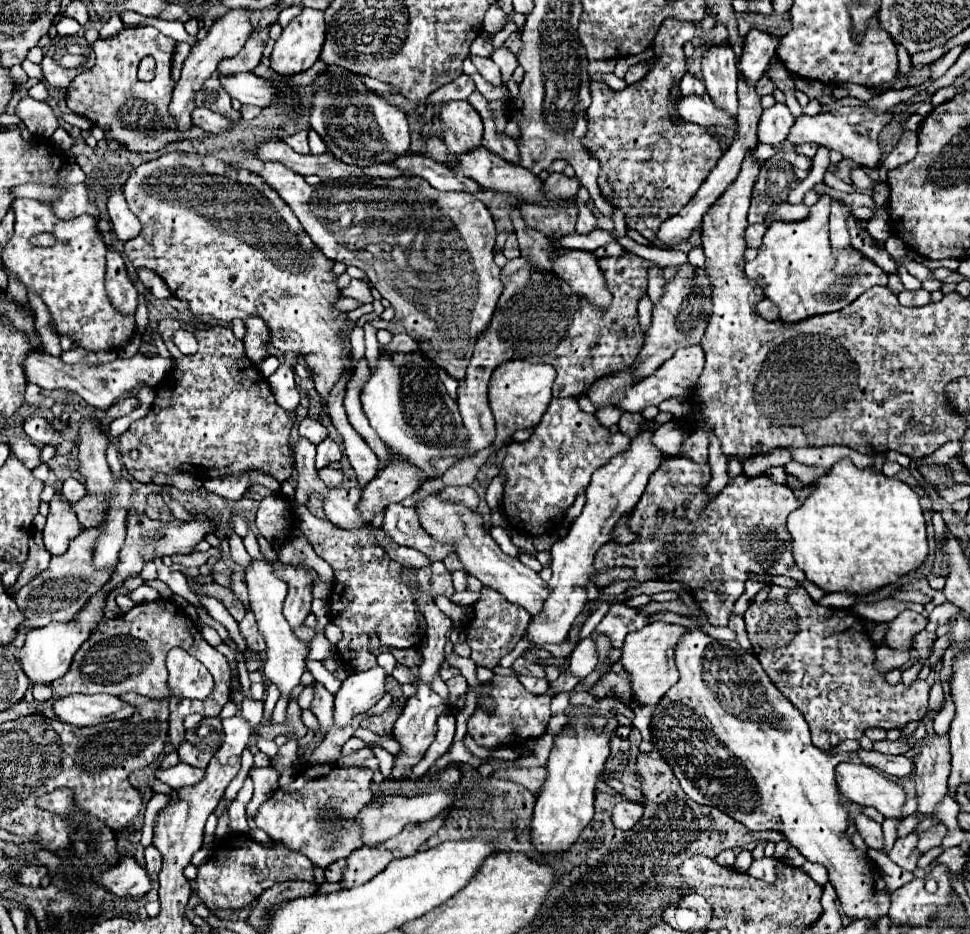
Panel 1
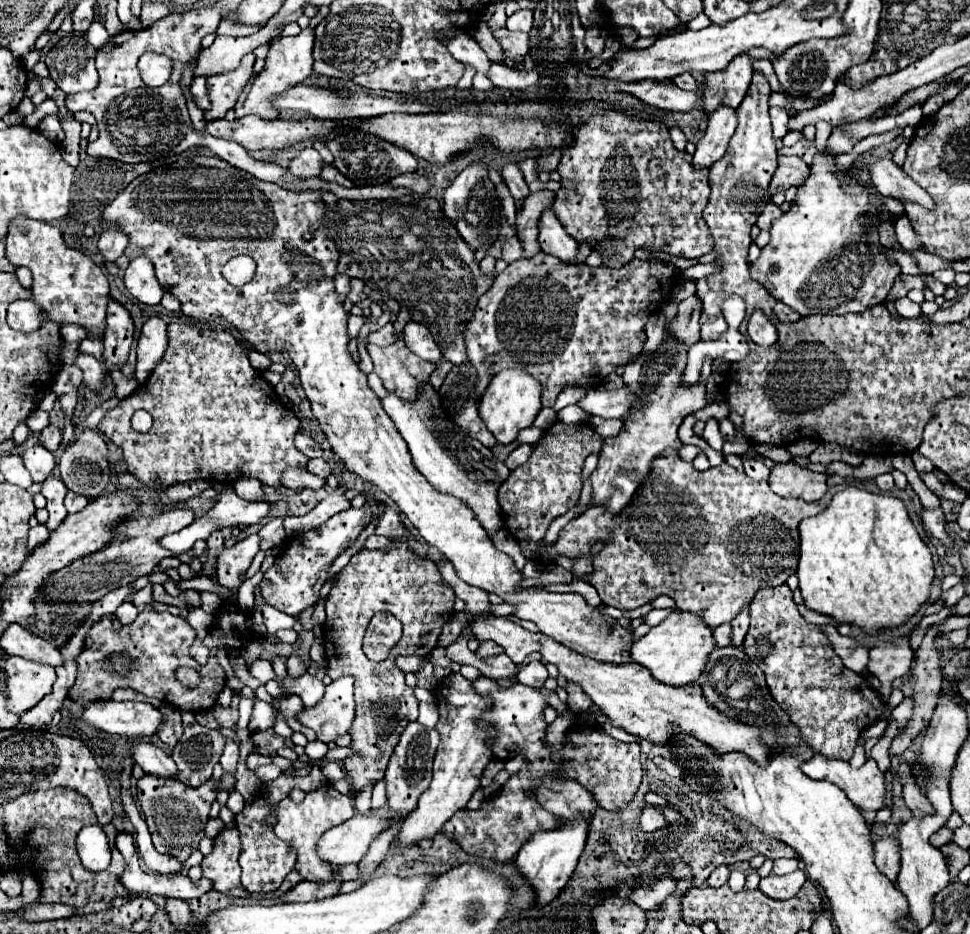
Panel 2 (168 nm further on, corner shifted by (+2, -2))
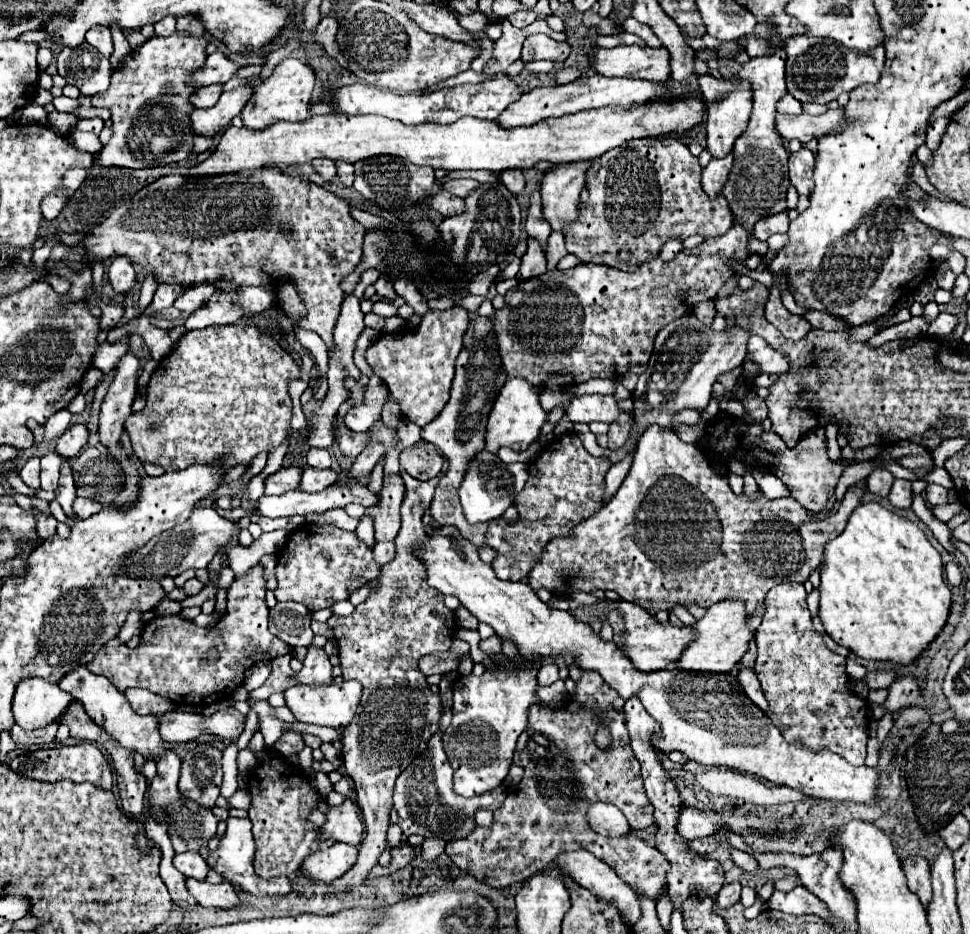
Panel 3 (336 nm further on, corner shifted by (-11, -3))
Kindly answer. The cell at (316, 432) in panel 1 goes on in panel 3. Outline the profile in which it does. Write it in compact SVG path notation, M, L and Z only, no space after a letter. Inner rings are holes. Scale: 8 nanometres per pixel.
M313 448L311 452L307 452L307 464L313 468L329 468L331 466L331 456L327 448Z

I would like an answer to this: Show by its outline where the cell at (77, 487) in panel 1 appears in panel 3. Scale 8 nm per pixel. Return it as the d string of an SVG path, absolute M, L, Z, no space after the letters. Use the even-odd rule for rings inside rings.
M77 498L77 500L73 502L73 510L75 510L75 514L77 514L79 518L87 518L89 514L97 514L101 508L103 508L103 506L101 506L99 502L89 500L89 498Z

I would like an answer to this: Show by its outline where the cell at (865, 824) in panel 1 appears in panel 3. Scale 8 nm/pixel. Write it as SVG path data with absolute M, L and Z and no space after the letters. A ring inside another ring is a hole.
M907 858L901 864L905 876L907 876L907 886L911 892L915 892L921 900L923 906L931 902L931 880L929 880L929 862L925 858Z

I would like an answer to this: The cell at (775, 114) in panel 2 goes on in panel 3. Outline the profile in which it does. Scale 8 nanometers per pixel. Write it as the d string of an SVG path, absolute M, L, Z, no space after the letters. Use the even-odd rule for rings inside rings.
M785 94L785 96L779 100L779 104L777 104L777 112L779 112L779 114L789 114L789 116L793 116L793 114L801 114L803 108L801 108L799 100L795 100L791 94Z

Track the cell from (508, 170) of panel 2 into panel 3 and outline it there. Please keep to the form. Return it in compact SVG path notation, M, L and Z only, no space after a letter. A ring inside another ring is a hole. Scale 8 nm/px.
M535 190L531 194L531 200L529 200L529 214L527 214L527 220L525 220L525 230L531 238L537 238L545 250L545 244L547 244L547 238L551 234L551 226L547 224L547 220L543 218L543 212L541 212L541 194L539 190Z

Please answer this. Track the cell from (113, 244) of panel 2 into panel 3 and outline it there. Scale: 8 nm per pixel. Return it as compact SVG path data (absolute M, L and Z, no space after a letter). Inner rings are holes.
M115 256L111 268L109 268L109 282L113 286L115 292L125 294L133 288L135 284L135 270L131 260L127 260L127 256Z

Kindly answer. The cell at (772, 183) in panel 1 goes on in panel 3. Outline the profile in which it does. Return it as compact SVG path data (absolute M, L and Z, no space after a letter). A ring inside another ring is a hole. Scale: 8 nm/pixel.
M801 148L799 152L791 154L789 156L789 180L791 180L791 186L809 196L811 194L811 176L813 176L813 166L815 166L815 154L807 148Z

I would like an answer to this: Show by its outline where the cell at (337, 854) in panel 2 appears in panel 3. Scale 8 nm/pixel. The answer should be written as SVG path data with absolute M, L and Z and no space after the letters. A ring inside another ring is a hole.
M335 842L333 846L315 852L303 860L301 872L315 878L317 882L331 882L337 876L343 876L359 856L357 846Z

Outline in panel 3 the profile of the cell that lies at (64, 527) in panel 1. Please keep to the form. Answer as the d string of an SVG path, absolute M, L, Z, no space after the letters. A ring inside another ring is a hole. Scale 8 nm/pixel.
M65 462L61 466L61 478L59 478L59 486L55 490L55 496L57 496L57 502L63 506L63 512L69 516L69 518L75 518L75 512L73 512L73 500L77 498L75 496L75 484L73 484L73 476L71 476L71 466L69 462Z

